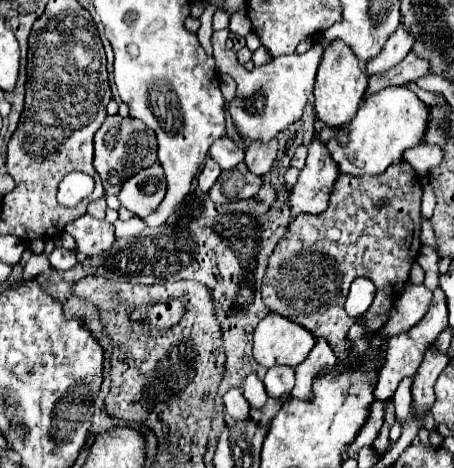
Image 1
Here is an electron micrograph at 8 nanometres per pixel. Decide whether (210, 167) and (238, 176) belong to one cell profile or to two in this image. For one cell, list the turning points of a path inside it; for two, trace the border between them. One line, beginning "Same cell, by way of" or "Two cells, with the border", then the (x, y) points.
Two cells, with the border (208, 193), (210, 191), (210, 188), (212, 188), (212, 186), (216, 183), (218, 176), (220, 176), (220, 174), (223, 171)

